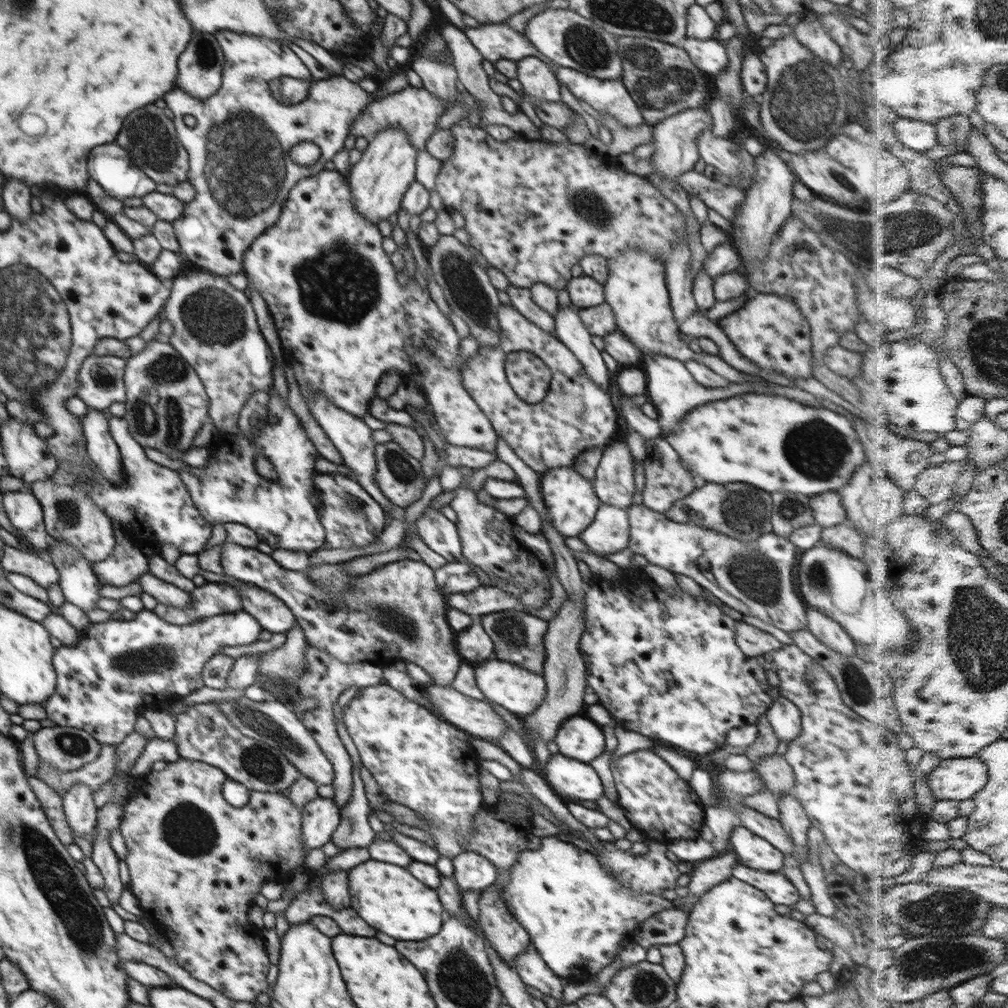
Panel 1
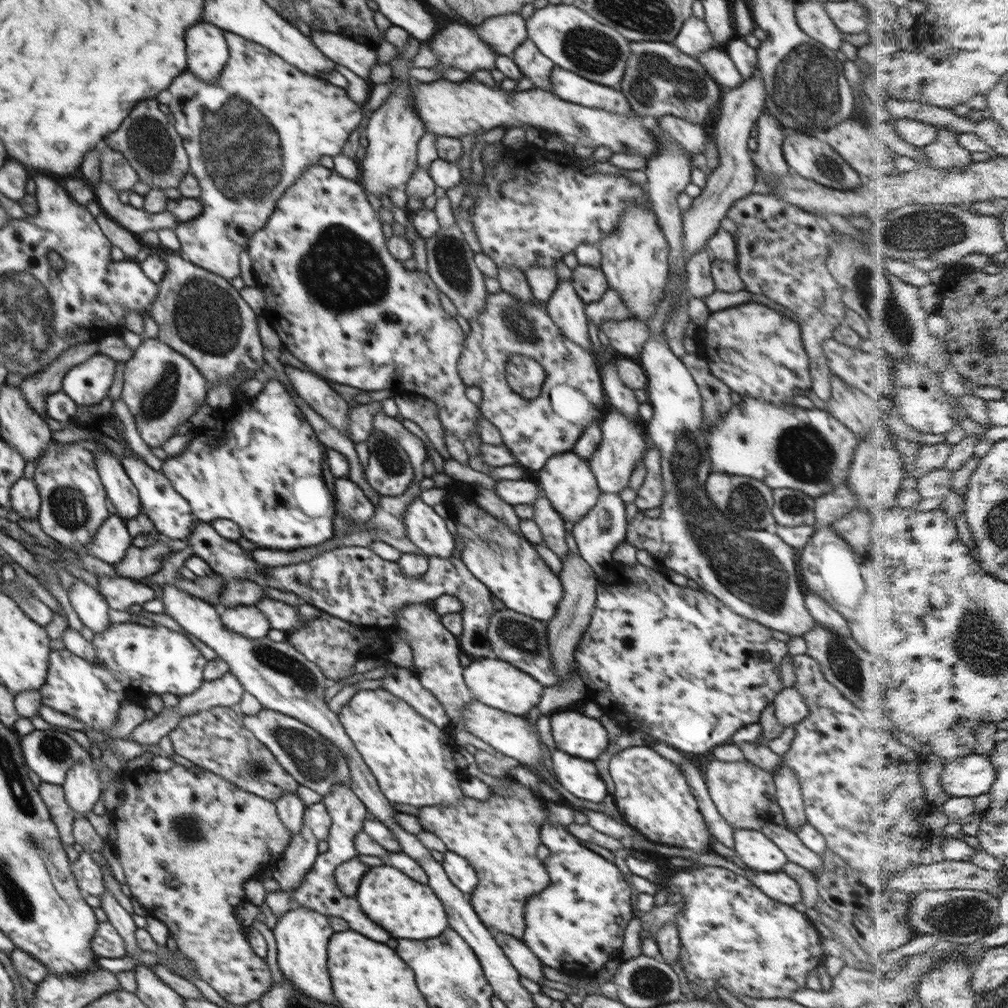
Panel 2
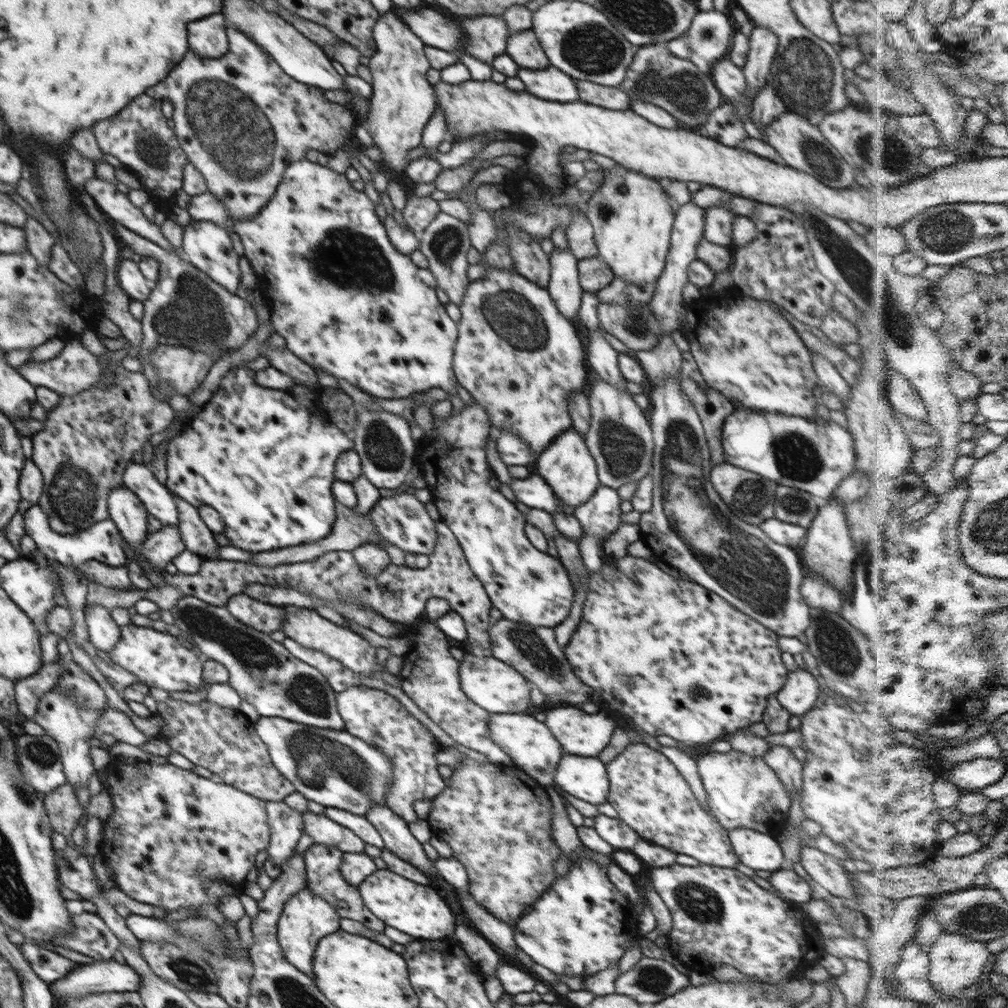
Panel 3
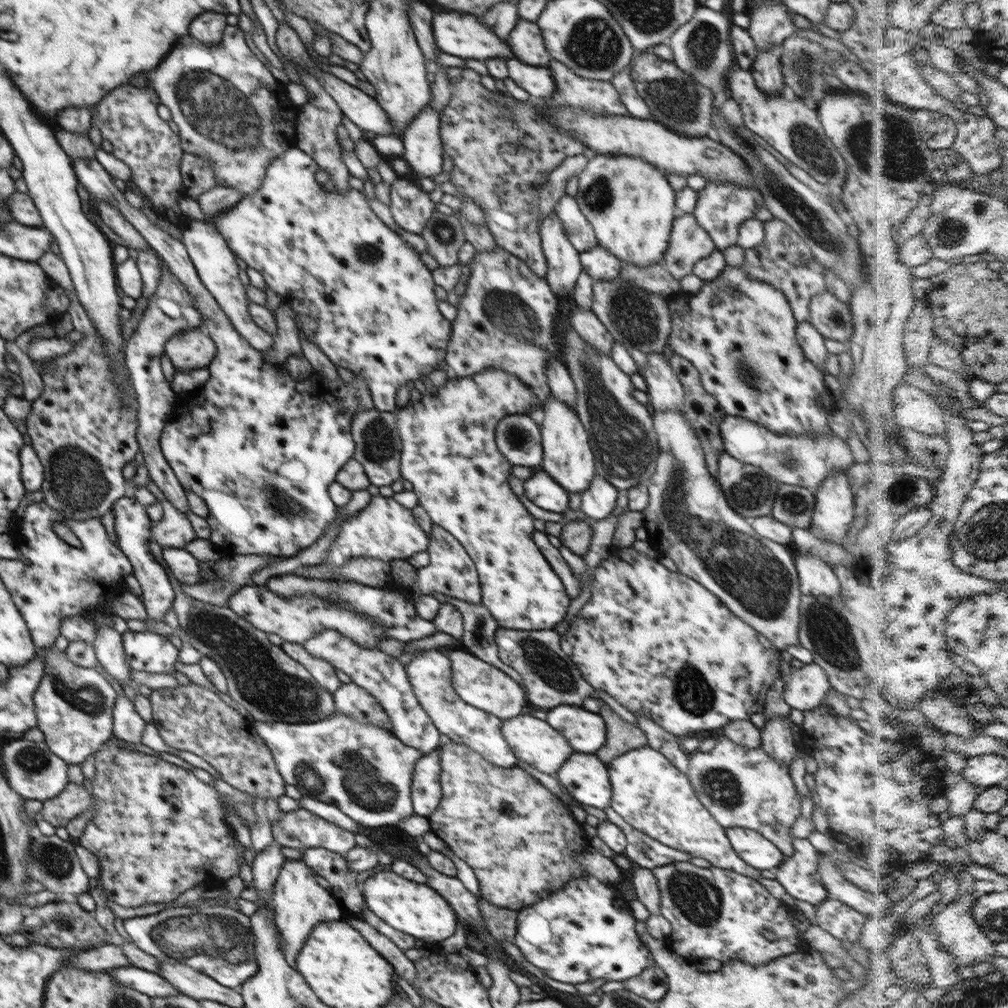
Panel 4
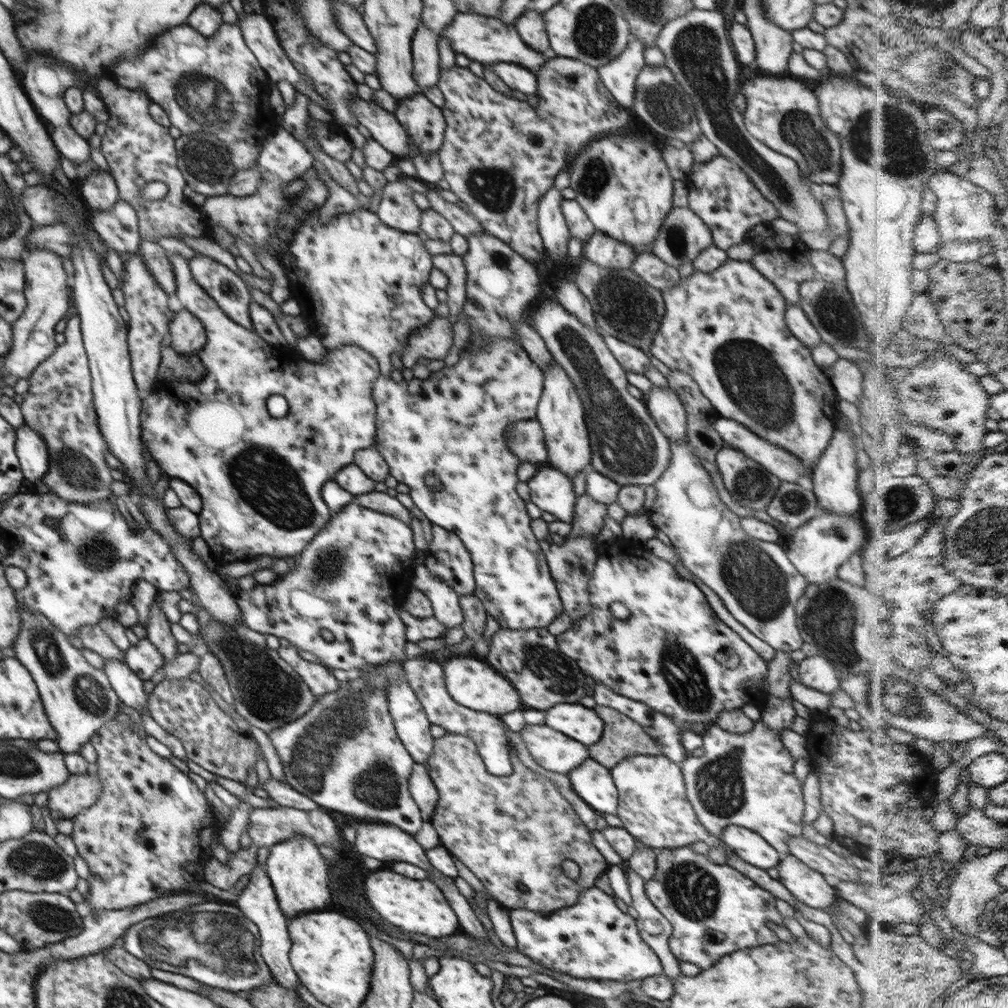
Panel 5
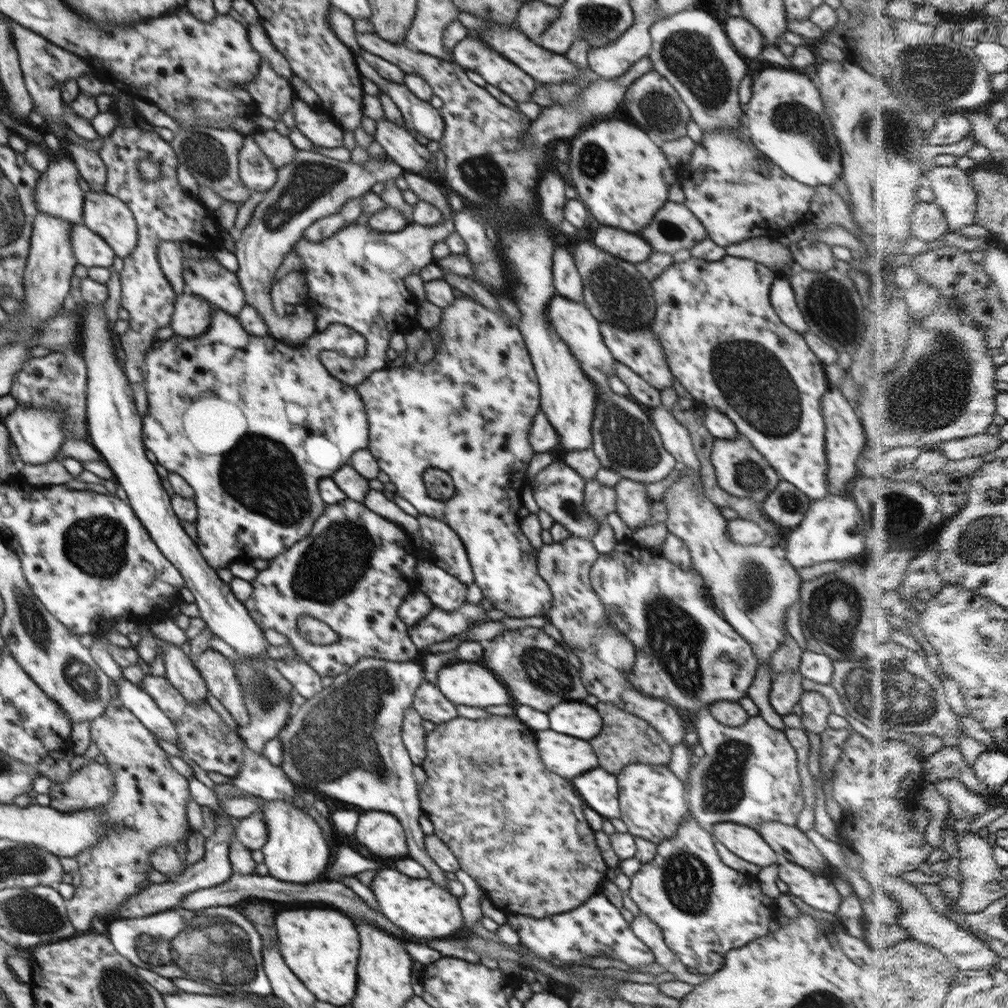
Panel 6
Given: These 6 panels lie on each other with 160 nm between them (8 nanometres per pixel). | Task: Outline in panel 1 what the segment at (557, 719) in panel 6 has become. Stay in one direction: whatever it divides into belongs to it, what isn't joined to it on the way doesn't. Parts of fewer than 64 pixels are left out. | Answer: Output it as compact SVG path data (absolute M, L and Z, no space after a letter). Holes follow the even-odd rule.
M578 714L563 722L555 736L560 754L580 762L591 763L605 752L605 734L601 725L585 714Z

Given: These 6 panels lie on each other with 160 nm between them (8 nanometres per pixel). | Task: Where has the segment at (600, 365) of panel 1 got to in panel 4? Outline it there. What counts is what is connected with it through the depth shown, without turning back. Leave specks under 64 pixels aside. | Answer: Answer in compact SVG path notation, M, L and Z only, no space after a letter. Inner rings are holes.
M553 211L539 227L541 247L547 260L545 279L557 296L573 293L583 271L579 253L565 235L559 216Z

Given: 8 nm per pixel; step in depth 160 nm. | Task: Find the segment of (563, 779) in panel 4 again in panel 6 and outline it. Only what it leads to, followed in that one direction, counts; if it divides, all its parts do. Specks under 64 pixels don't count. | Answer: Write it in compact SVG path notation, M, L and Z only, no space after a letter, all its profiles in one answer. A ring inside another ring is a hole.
M596 767L574 777L574 786L584 803L604 819L619 818L620 804L617 775Z

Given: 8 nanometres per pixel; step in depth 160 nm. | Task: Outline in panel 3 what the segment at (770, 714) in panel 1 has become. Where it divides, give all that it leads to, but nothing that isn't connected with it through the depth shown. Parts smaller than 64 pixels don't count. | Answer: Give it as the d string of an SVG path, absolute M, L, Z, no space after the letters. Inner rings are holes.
M806 669L789 672L786 684L777 692L779 703L791 715L801 717L816 702L820 686L816 678Z

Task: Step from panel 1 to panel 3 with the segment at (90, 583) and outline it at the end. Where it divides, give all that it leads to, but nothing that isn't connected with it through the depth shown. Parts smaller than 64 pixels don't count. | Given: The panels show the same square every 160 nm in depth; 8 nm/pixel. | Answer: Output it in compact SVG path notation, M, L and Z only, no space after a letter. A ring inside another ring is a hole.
M89 604L84 611L90 642L102 652L112 652L120 638L120 629L111 617L111 611L102 605Z

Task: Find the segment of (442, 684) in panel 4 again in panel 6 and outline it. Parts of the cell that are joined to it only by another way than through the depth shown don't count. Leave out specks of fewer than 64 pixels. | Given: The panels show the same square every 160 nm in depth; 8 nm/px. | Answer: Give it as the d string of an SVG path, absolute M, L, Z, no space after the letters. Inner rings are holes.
M424 678L415 690L411 705L424 720L430 720L434 724L447 723L459 716L456 707L454 707L455 703L442 694L438 685L434 685Z

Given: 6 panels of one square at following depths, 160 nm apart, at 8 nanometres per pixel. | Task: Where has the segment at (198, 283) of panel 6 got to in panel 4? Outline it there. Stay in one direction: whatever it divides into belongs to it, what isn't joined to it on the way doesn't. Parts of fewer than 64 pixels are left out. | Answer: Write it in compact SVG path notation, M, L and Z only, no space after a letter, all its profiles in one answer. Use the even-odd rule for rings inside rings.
M189 219L186 226L181 231L182 242L187 248L190 260L199 274L202 284L212 293L221 309L226 313L232 327L239 332L239 336L244 338L250 346L256 350L271 351L274 344L274 337L264 329L259 328L248 312L249 298L246 296L244 285L238 278L238 262L236 255L224 240L224 237L215 227L211 220Z

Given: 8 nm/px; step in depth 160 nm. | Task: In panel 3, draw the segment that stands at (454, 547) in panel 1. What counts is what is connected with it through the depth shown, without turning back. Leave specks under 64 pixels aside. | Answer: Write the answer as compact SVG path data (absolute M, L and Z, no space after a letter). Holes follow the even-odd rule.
M401 493L394 497L381 497L381 499L368 512L370 520L376 526L376 532L388 542L398 546L404 553L422 554L430 557L436 549L438 532L435 521L430 518L429 512L420 499L414 494Z

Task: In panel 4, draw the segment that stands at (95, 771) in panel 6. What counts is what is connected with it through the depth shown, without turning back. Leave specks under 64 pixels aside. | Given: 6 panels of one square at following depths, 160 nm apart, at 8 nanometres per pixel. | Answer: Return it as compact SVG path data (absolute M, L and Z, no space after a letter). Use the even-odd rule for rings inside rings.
M69 782L61 794L44 803L40 818L54 827L65 827L72 818L76 818L93 804L93 798L83 785Z

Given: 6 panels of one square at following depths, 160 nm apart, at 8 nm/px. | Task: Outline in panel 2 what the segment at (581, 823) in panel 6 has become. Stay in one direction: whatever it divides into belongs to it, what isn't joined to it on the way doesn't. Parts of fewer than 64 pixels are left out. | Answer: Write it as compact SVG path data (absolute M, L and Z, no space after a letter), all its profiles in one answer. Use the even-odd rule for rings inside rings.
M505 776L501 777L501 779L504 780L504 784L501 787L490 787L491 795L486 801L475 800L475 798L465 796L465 798L462 798L462 801L460 801L460 805L458 805L458 807L432 806L430 808L418 810L418 814L415 816L418 817L419 823L422 825L423 830L436 834L436 836L444 842L448 851L455 852L461 857L466 858L471 866L476 869L479 881L477 888L471 891L471 903L473 904L478 918L480 918L480 920L484 923L484 926L487 926L489 930L491 928L491 930L495 930L495 932L503 932L504 934L509 934L509 936L522 940L526 928L524 918L524 905L526 903L526 899L529 896L532 896L532 894L536 894L537 892L544 890L545 886L548 886L549 883L549 874L546 870L545 863L538 859L538 856L536 855L536 848L538 848L541 844L540 829L546 822L548 803L544 802L544 804L542 804L541 795L538 796L538 794L532 794L532 791L529 788L526 790L526 787L522 786L514 778Z

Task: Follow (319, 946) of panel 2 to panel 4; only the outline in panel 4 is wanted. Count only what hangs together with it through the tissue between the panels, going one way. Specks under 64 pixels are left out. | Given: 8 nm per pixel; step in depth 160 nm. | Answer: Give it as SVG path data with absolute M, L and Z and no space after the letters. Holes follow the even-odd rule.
M286 859L275 880L273 889L274 919L277 930L285 940L284 959L290 967L296 967L296 957L305 940L317 924L329 920L341 920L345 914L342 906L331 893L318 884L315 872L303 859Z

